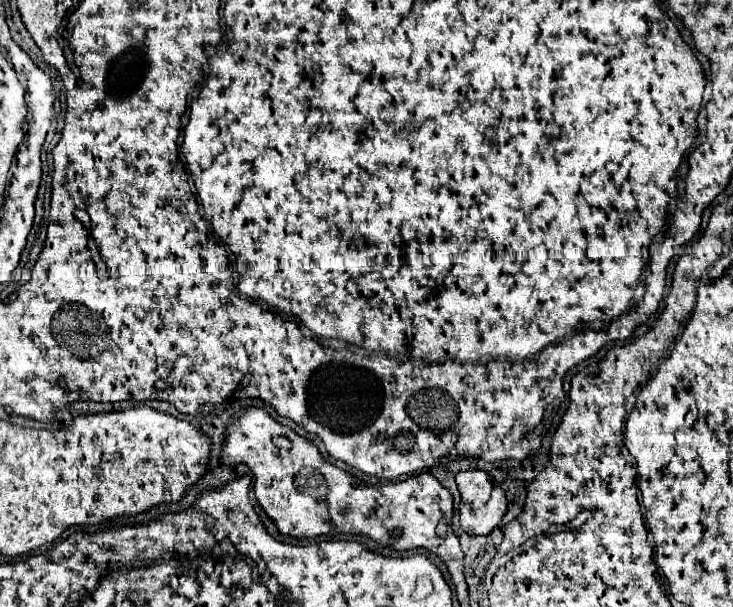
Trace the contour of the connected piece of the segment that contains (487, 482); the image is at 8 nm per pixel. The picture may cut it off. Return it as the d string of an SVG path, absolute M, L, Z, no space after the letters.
M466 470L456 474L462 496L460 524L466 534L488 536L506 514L506 494L484 470Z

